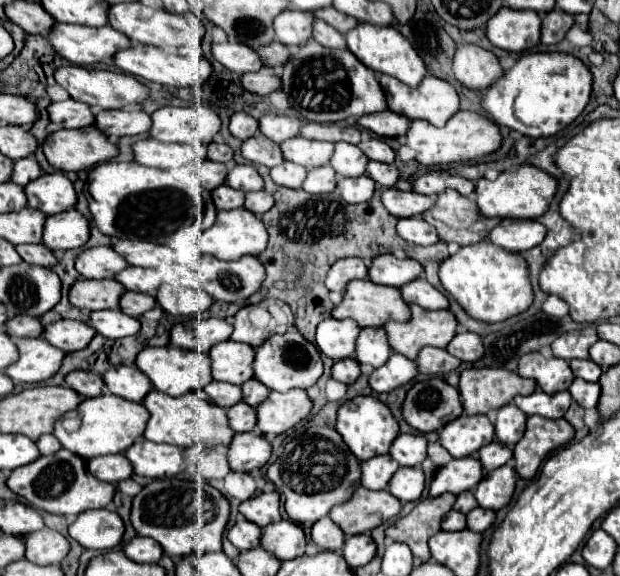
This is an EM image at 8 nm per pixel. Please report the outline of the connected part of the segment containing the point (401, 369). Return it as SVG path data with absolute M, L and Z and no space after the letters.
M393 353L387 363L379 369L375 369L369 375L369 385L375 393L389 393L399 385L405 385L417 375L417 367L411 359L405 359L399 353Z

